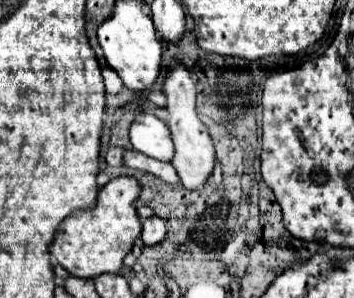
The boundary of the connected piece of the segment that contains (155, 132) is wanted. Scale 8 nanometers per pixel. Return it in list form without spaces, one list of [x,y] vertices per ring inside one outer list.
[[[139,114],[131,124],[129,138],[133,150],[169,162],[173,158],[173,140],[169,136],[169,126],[153,114]]]

